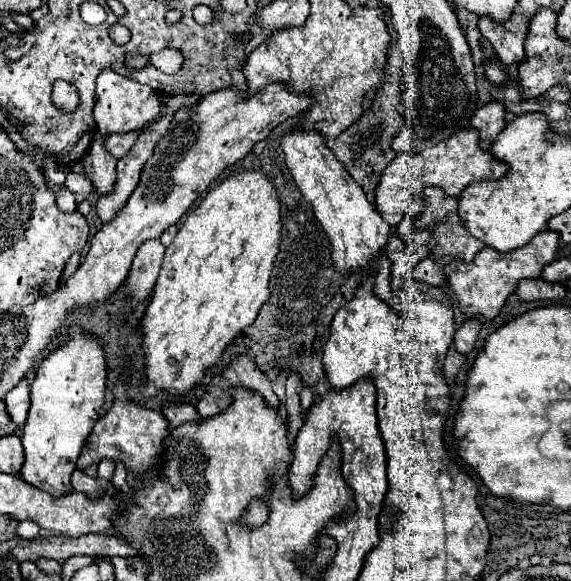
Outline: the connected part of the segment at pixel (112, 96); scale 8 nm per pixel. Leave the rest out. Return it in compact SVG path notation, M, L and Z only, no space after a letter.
M104 70L96 80L96 106L94 106L94 120L98 132L106 138L108 134L126 134L144 128L148 122L158 118L160 114L160 96L136 80L124 78L112 70Z

